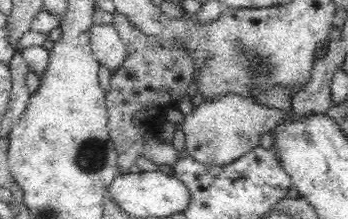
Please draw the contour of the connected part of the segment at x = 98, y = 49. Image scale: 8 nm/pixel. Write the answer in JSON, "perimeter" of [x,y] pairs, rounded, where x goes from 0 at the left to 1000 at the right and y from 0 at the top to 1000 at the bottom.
{"perimeter":[[[261,110],[256,187],[284,297],[302,297],[322,333],[348,306],[362,215],[325,110]]]}

